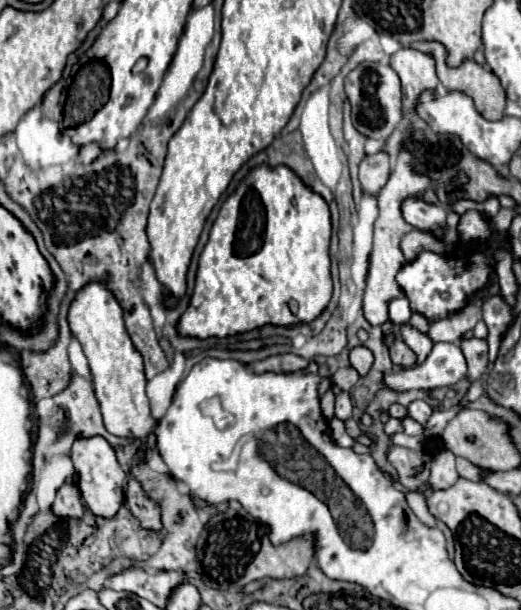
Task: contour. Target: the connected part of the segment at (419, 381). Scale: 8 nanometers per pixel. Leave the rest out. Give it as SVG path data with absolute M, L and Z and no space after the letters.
M436 343L424 363L400 371L384 373L382 383L390 391L442 389L464 377L464 353L456 343Z

